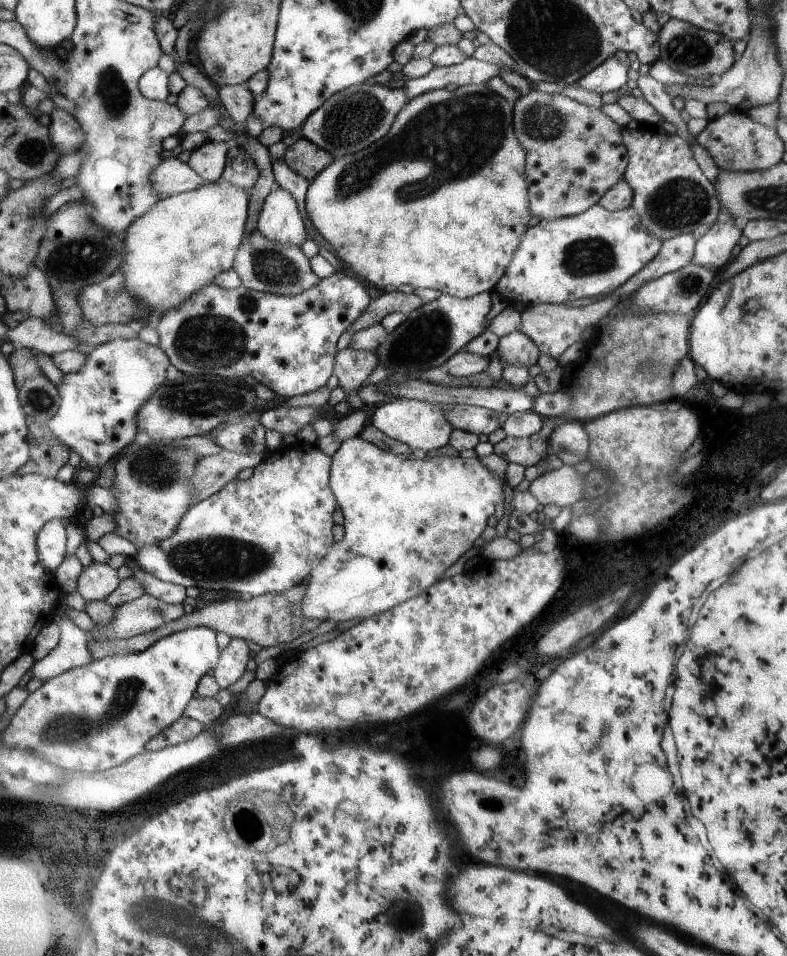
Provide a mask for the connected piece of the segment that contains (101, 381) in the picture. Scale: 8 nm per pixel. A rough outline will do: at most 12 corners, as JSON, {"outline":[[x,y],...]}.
{"outline":[[96,346],[57,386],[58,445],[99,472],[133,442],[168,355]]}

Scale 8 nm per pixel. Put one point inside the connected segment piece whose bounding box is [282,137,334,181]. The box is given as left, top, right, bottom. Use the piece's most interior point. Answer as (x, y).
(306, 159)

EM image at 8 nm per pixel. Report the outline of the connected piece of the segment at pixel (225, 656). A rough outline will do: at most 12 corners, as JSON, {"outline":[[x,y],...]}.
{"outline":[[230,638],[220,650],[212,677],[226,689],[245,670],[249,648]]}

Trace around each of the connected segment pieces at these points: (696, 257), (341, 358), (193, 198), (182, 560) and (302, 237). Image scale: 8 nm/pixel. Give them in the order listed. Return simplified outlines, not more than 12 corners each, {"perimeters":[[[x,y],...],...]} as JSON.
{"perimeters":[[[714,222],[696,240],[690,262],[723,269],[741,232]],[[343,348],[333,374],[349,395],[377,364],[374,351]],[[250,190],[167,195],[124,230],[139,326],[233,267]],[[267,452],[136,547],[166,583],[249,596],[333,543],[332,458]],[[278,185],[260,205],[256,230],[299,248],[309,238],[297,203]]]}

